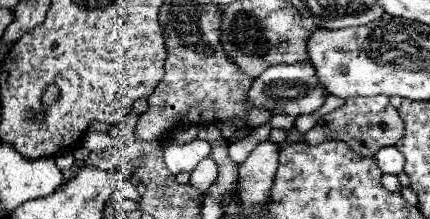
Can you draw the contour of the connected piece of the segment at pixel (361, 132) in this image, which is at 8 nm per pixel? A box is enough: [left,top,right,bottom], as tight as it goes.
[307,96,405,156]

